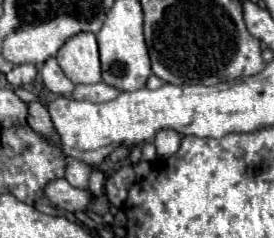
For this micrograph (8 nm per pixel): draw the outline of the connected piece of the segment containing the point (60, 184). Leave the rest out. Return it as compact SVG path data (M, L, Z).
M56 179L56 181L48 183L48 187L46 187L46 197L48 197L58 209L64 209L64 211L70 211L70 213L86 211L88 205L90 205L90 201L92 201L90 191L72 187L66 179Z

